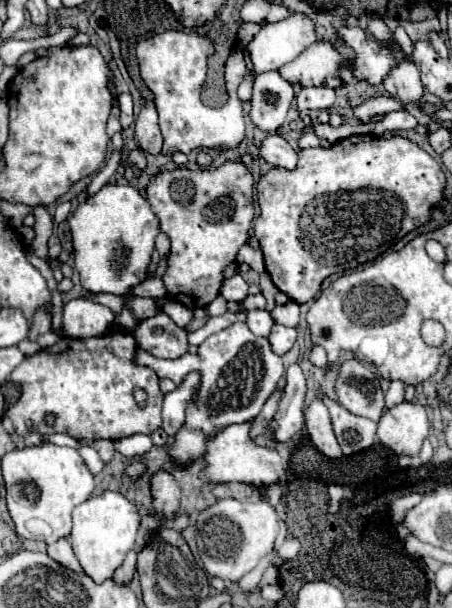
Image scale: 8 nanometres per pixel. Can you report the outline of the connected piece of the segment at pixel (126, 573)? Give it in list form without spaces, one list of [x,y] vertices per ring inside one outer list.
[[[137,546],[137,550],[131,550],[127,552],[123,564],[115,570],[113,574],[113,582],[119,582],[119,584],[129,584],[133,580],[133,574],[135,574],[135,564],[137,564],[137,554],[139,554],[141,546]]]

